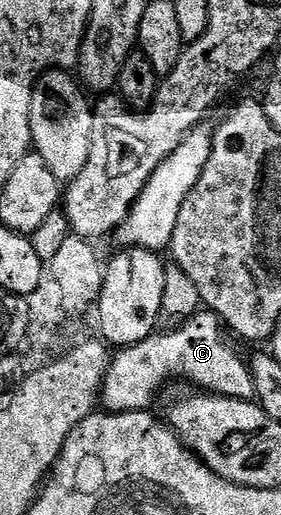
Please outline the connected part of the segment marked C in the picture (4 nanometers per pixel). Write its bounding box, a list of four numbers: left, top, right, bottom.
[103,311,254,412]

